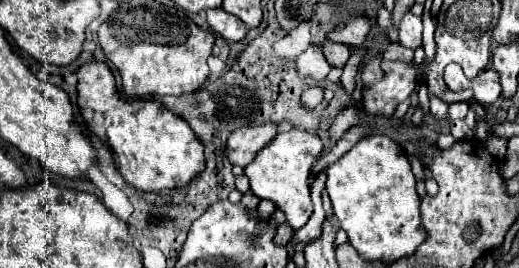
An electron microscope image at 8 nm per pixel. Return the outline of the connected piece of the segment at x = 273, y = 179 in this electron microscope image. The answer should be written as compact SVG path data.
M291 128L289 132L277 134L277 138L263 148L255 160L245 168L245 174L251 182L251 190L255 196L261 200L273 200L279 210L285 212L287 222L299 230L301 226L307 224L307 220L313 214L313 204L311 204L311 186L309 186L309 174L315 162L319 160L323 152L323 142L317 134L311 134L307 130L297 130Z

